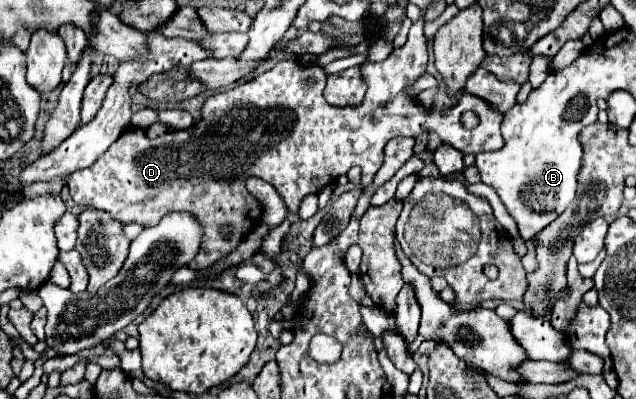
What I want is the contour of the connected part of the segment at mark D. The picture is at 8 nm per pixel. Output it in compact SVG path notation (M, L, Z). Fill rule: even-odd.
M423 19L415 21L409 39L401 49L395 49L385 61L381 63L367 63L361 65L361 73L365 75L367 91L365 99L359 105L351 107L333 107L323 97L325 87L325 73L319 65L301 65L299 61L279 61L267 73L253 77L251 81L239 83L237 87L211 95L201 111L201 121L193 125L189 131L167 131L161 137L149 139L143 131L131 131L121 135L91 167L83 171L75 171L67 187L75 203L103 209L119 223L139 223L143 227L153 227L163 219L163 215L173 211L191 213L199 219L203 227L203 243L199 253L195 255L189 269L207 269L221 257L229 255L247 233L259 225L261 219L261 203L247 191L245 179L255 175L263 181L271 183L277 193L283 197L287 209L297 213L299 203L309 193L319 193L325 185L333 183L339 175L345 175L351 167L359 165L363 169L363 187L373 183L375 173L383 165L383 147L393 137L417 137L425 131L435 131L441 141L453 145L465 155L481 153L481 151L497 151L503 147L503 137L499 131L503 115L495 111L486 101L475 95L464 93L459 103L443 111L425 109L413 97L407 95L407 87L415 83L427 69L427 39L423 35ZM313 79L315 85L309 87L307 81ZM472 111L479 117L479 125L475 129L465 129L461 123L461 115ZM221 225L231 227L231 239L223 239Z

